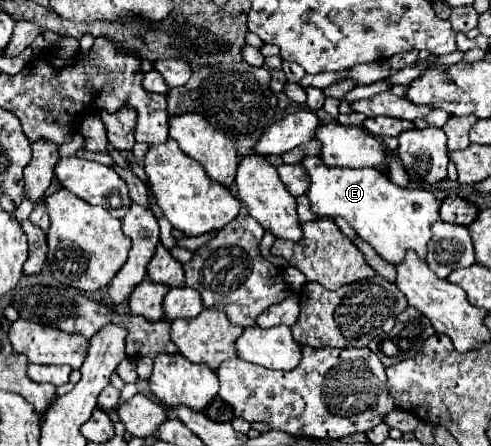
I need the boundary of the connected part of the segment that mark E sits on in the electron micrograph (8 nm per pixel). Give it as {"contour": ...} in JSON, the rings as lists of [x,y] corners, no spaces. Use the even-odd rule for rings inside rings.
{"contour":[[[306,156],[300,160],[302,168],[308,172],[310,186],[304,196],[296,198],[298,216],[302,222],[316,220],[316,218],[334,218],[338,228],[352,240],[352,236],[360,236],[364,242],[374,246],[374,250],[392,264],[402,262],[404,252],[408,248],[416,250],[420,258],[426,256],[426,242],[430,240],[430,224],[438,220],[436,198],[428,190],[414,190],[414,188],[400,188],[390,178],[374,168],[330,168],[320,158]],[[310,210],[316,214],[312,214]],[[354,230],[356,234],[354,234]]]}

